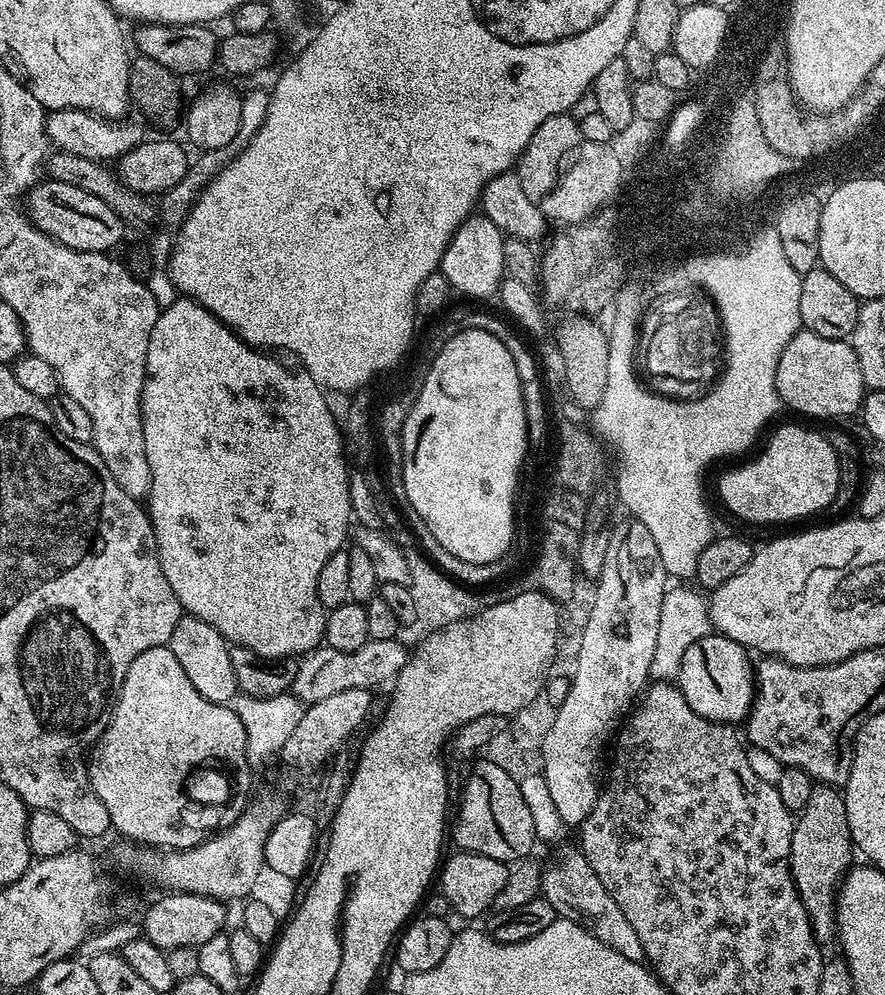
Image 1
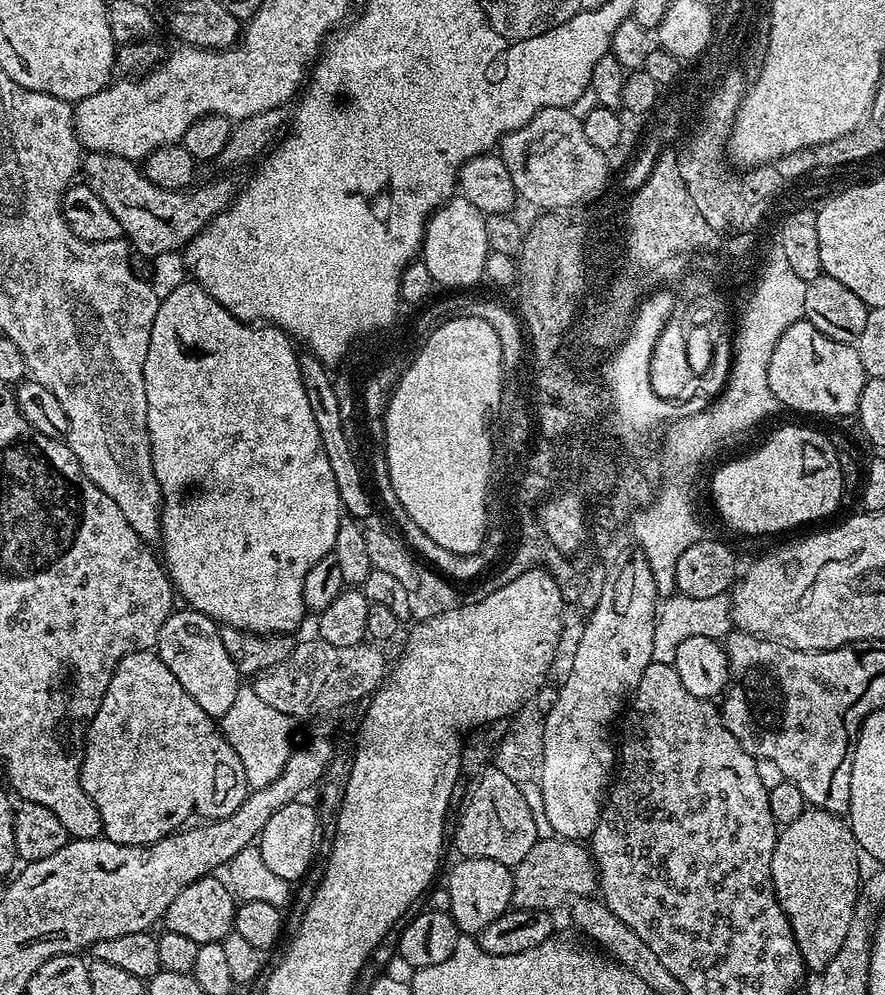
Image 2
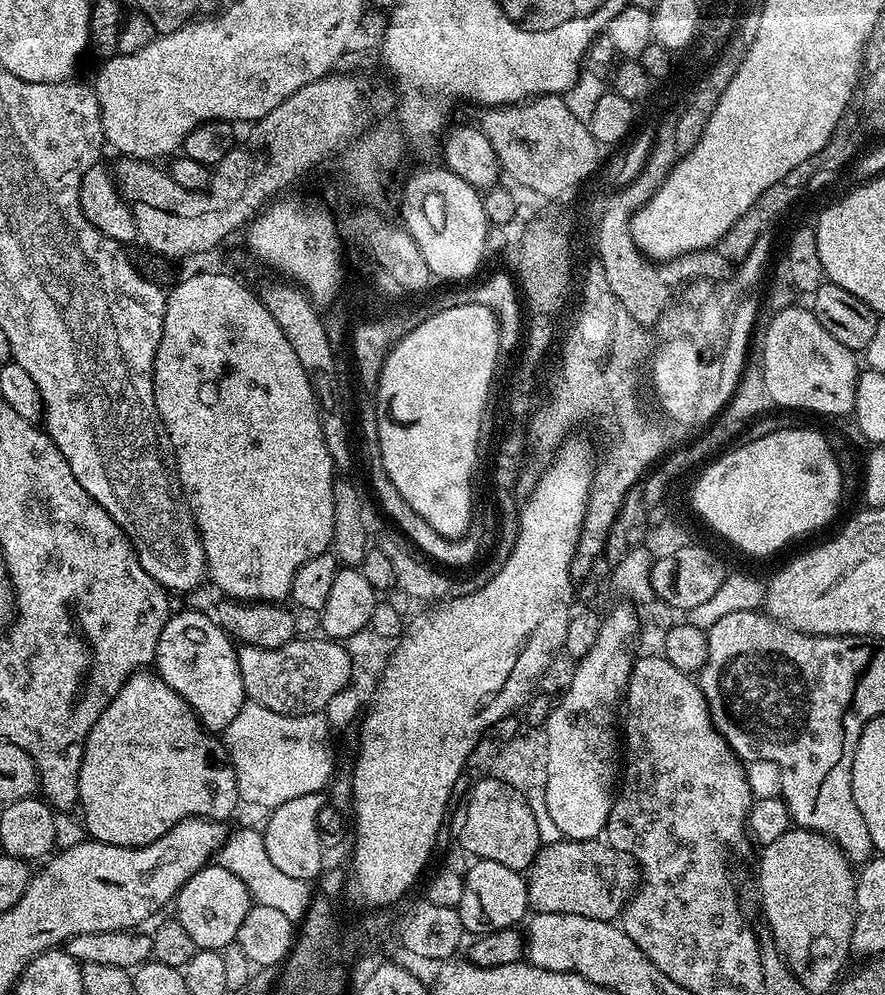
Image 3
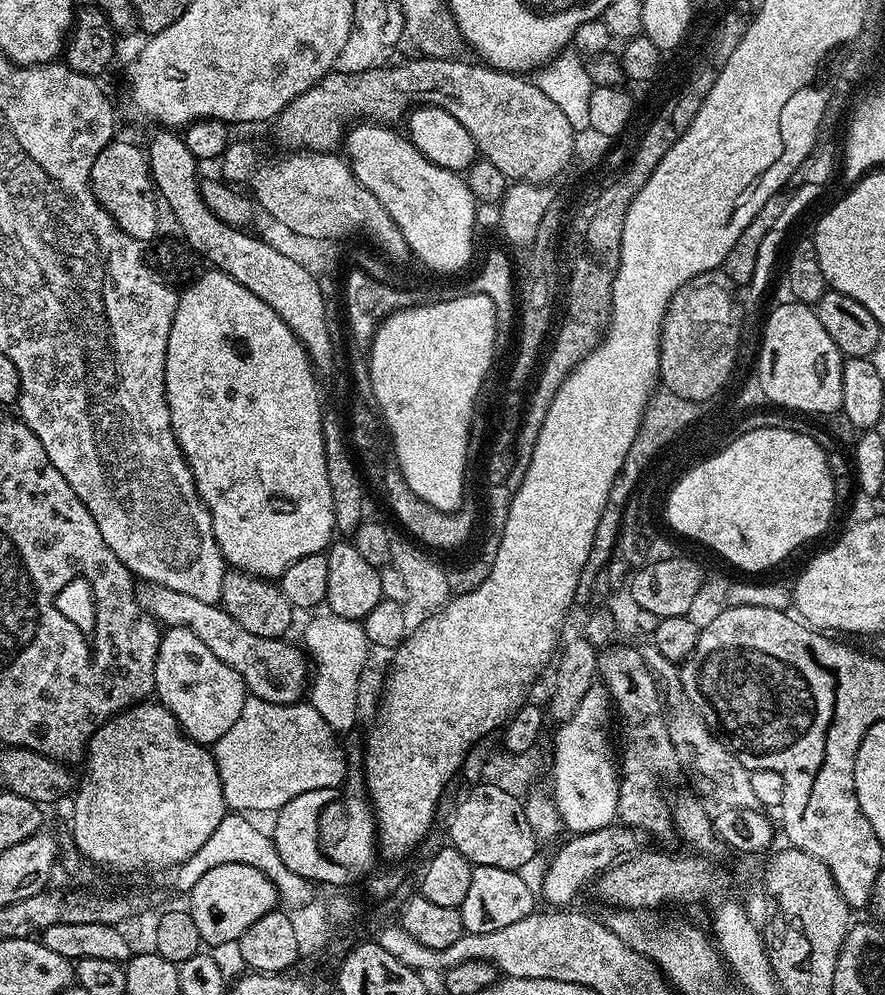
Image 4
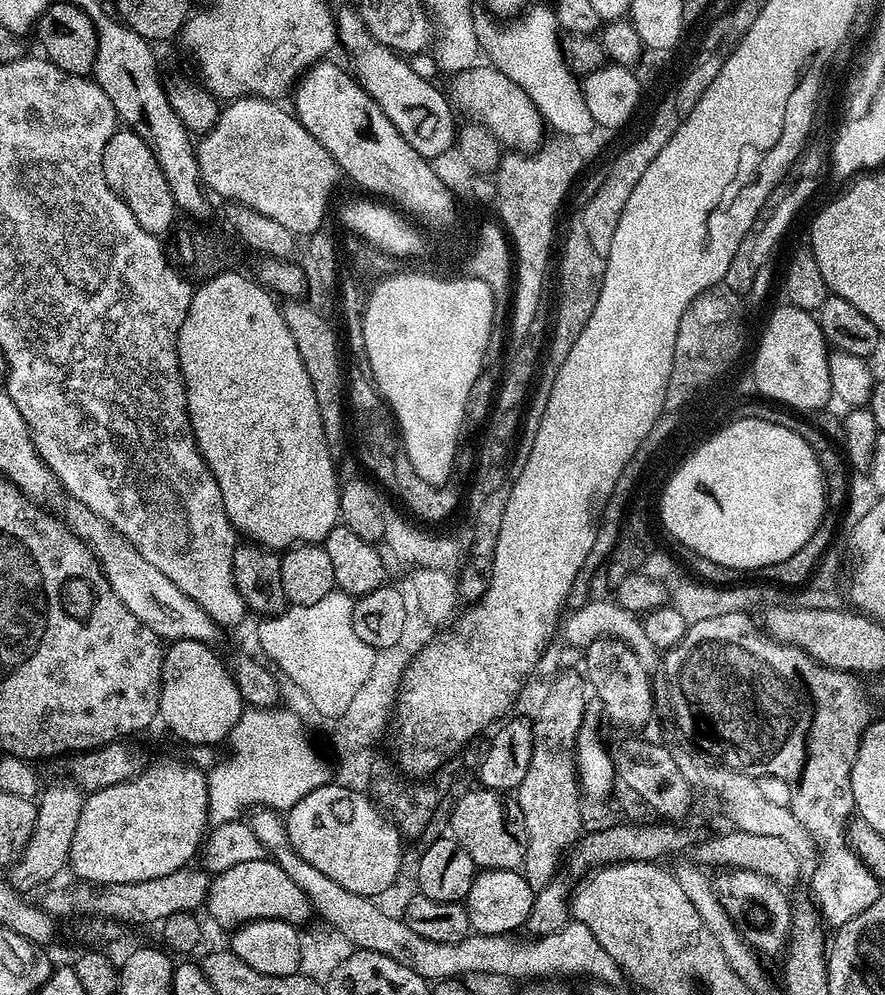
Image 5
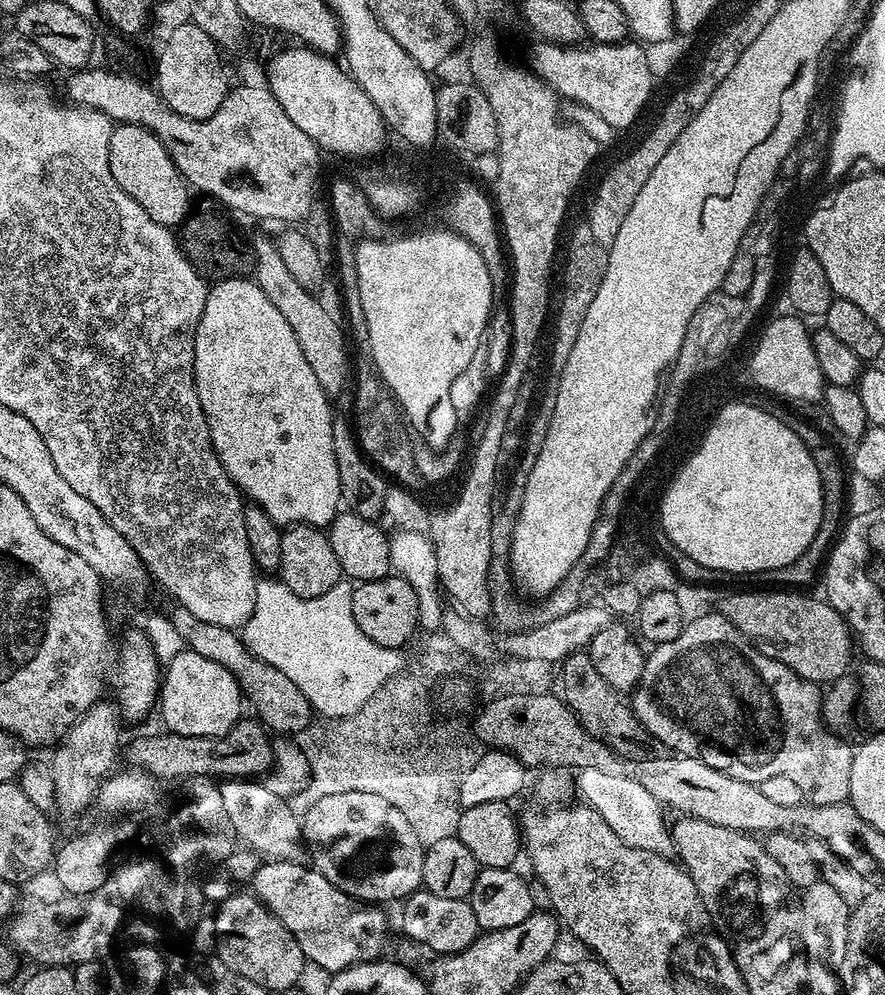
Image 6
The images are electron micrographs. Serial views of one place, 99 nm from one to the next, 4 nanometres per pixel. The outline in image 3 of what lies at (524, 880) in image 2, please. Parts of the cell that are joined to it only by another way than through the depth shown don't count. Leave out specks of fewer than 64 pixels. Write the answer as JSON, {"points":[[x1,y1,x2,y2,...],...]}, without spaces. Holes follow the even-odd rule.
{"points":[[603,839,566,840,545,844,527,869,528,906,533,913,582,914,582,918,615,921,641,881,631,856,617,852]]}

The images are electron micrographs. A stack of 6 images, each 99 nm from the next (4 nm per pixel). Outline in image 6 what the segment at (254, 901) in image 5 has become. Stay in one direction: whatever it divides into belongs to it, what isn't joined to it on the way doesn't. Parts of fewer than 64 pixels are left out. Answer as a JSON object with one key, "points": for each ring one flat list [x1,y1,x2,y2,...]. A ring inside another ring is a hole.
{"points":[[268,860,261,863,259,870,252,876,250,888,278,917,282,926,286,926,286,930,294,934,298,946,302,946,305,961,318,964,331,974,385,955,384,947,388,944,388,920,380,913,383,911,379,907,365,906,353,900,348,893,331,884,322,873,313,870,307,863,295,864,281,860]]}

